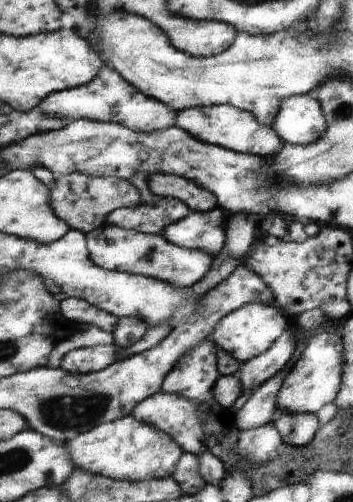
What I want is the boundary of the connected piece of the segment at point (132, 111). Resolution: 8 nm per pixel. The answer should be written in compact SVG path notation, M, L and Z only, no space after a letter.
M103 65L97 73L97 77L90 83L50 94L40 106L46 115L62 119L89 119L104 123L117 123L140 133L156 133L170 129L177 125L178 118L176 111L164 106L157 99L149 98L142 91L138 91L108 65Z

